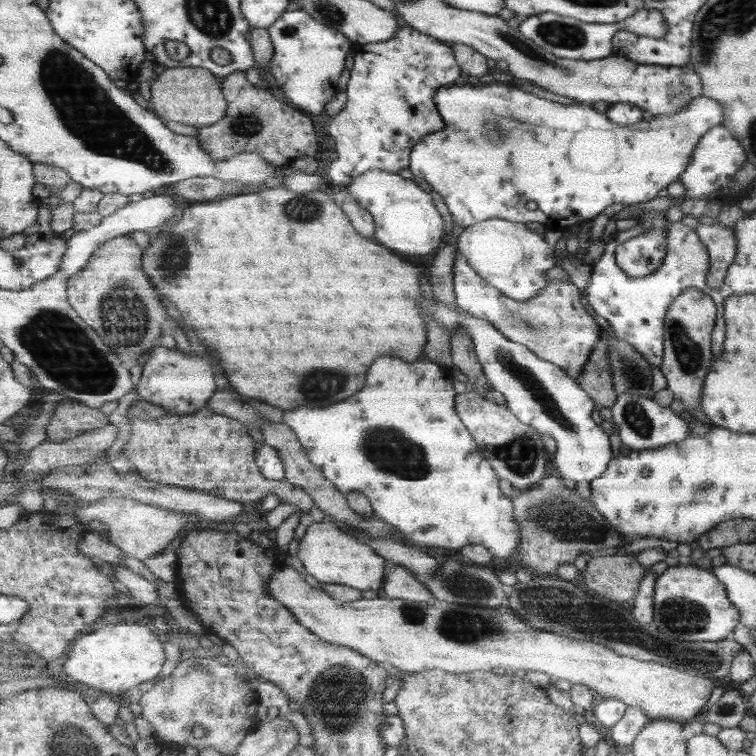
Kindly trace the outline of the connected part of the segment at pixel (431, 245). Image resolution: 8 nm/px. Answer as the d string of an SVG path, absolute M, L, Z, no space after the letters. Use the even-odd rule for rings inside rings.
M370 170L356 178L348 187L352 197L372 212L378 224L378 240L392 246L400 254L426 256L438 251L444 244L446 222L434 198L413 179L386 170Z

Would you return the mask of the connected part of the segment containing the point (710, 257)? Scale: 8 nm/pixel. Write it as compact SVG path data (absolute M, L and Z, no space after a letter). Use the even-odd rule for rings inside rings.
M698 223L696 234L705 246L709 272L705 279L708 286L720 288L727 276L728 268L734 261L737 251L737 238L732 227L716 224Z

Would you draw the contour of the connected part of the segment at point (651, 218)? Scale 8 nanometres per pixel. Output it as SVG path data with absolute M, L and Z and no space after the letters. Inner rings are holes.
M645 211L636 219L638 223L648 225L648 232L620 244L617 259L627 276L644 278L660 267L666 255L666 233L670 221L662 211Z

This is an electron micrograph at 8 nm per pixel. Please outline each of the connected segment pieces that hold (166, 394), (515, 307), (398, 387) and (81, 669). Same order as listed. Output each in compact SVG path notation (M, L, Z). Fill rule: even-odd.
M156 348L152 352L152 358L147 360L143 368L138 388L141 398L150 403L154 402L155 406L170 408L172 415L194 415L194 412L198 413L198 410L208 408L210 398L218 390L214 366L208 358L186 356L180 350L170 350L170 348Z
M460 248L455 260L454 274L458 305L470 311L472 315L490 321L513 341L531 347L540 358L563 367L568 375L579 382L580 373L587 366L588 360L591 360L591 354L600 340L600 328L584 312L580 304L580 292L572 281L553 280L538 297L518 301L484 279L472 267Z
M384 356L384 358L378 358L378 360L376 360L376 366L372 366L372 370L370 370L370 372L372 372L372 386L364 386L364 390L362 390L360 394L356 394L356 398L348 398L348 400L344 400L344 402L340 402L340 404L336 404L336 406L330 406L330 408L300 408L300 410L285 412L284 420L286 424L291 426L294 429L294 432L298 434L299 439L308 451L308 456L312 459L312 462L316 463L324 471L327 478L334 482L334 484L336 484L336 486L344 492L344 494L348 495L356 491L366 494L366 496L368 496L368 498L373 502L377 516L380 516L384 522L388 522L391 526L394 526L394 528L396 528L402 536L406 536L410 542L422 544L423 546L436 546L456 550L461 550L472 544L484 544L484 546L488 546L488 548L490 548L496 557L504 559L511 558L512 554L515 554L516 550L519 550L520 546L522 546L522 542L524 540L522 531L520 530L522 525L520 525L518 515L516 514L515 501L513 498L505 496L504 492L502 492L502 488L500 488L500 475L498 471L495 469L495 466L492 465L490 460L484 457L483 451L480 450L481 446L476 440L475 435L470 434L470 429L466 426L466 423L462 420L462 417L460 417L460 413L457 410L457 397L459 396L459 392L456 392L456 388L454 388L454 382L456 382L456 379L454 378L454 374L451 369L441 365L440 363L432 361L428 357L421 358L418 362L406 362L406 360L396 358L396 356Z
M112 624L100 632L86 634L70 652L72 658L64 664L67 674L94 690L108 690L116 694L132 692L140 684L158 678L168 660L164 639L144 624Z

